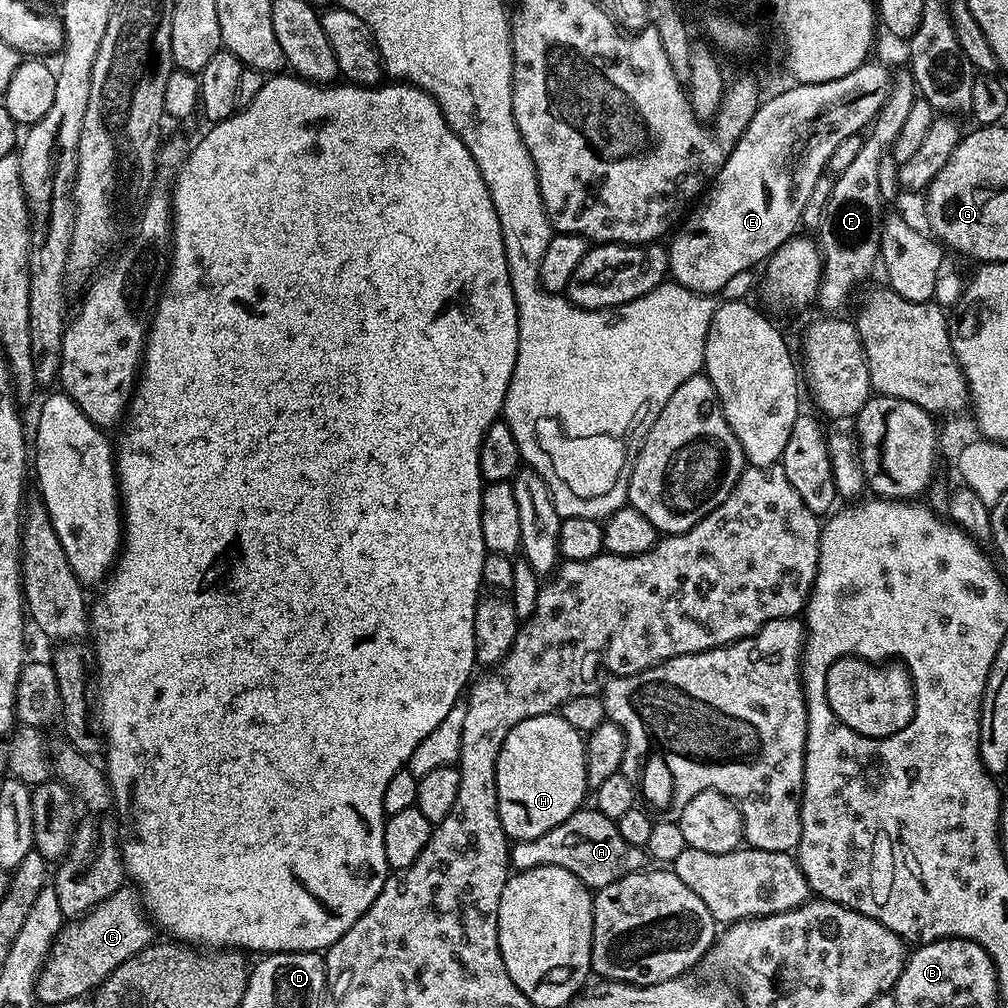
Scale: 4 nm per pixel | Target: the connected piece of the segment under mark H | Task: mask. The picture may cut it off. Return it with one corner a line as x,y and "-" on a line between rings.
559,714
535,716
518,722
506,734
502,742
502,750
496,763
496,781
498,782
498,814
502,822
502,830
509,841
529,840
546,834
546,830
554,830
570,814
580,811
585,803
584,795
590,792
586,778
585,737
570,722
566,722

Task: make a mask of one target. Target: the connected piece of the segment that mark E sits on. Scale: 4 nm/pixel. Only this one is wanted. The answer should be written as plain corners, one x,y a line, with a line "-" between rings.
880,63
872,68
872,80
864,70
857,70
830,82
790,84
780,86
777,92
769,91
760,101
758,114
754,114
754,122
750,122
750,130
746,130
742,142
738,142
734,154
703,197
704,205
700,209
697,207
679,225
680,233
677,234
672,249
667,249
666,252
671,279
691,292
720,294
723,293
726,282
734,278
734,274
755,269
755,264
763,265
764,255
775,244
782,242
786,234
801,227
806,198
810,196
816,177
825,171
824,163
827,165
831,161
838,138
851,131
857,123
856,119
871,104
873,113
880,112
889,82
888,67

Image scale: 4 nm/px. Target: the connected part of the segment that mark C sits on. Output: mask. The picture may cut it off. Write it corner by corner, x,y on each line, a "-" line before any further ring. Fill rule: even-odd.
121,886
110,898
101,900
85,912
75,917
74,922
65,923
52,949
48,951
48,959
36,979
36,999
42,1005
58,1006
62,1002
79,1000
93,993
97,985
126,958
134,958
148,944
153,943
154,925
146,915
140,893
135,887

